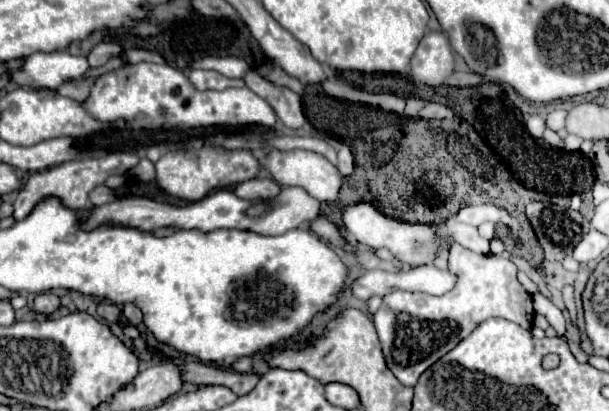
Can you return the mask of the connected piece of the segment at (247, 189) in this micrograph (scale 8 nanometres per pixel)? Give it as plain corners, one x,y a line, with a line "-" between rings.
252,178
236,186
236,196
244,200
266,200
280,194
280,186
268,178

